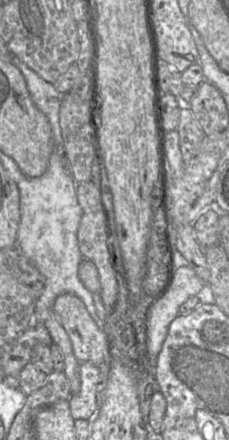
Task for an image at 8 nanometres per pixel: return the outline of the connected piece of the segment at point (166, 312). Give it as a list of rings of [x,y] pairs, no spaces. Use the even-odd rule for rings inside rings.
[[[188,265],[174,267],[169,289],[154,301],[146,318],[146,357],[152,368],[168,334],[171,322],[179,315],[180,306],[196,296],[205,282]]]

